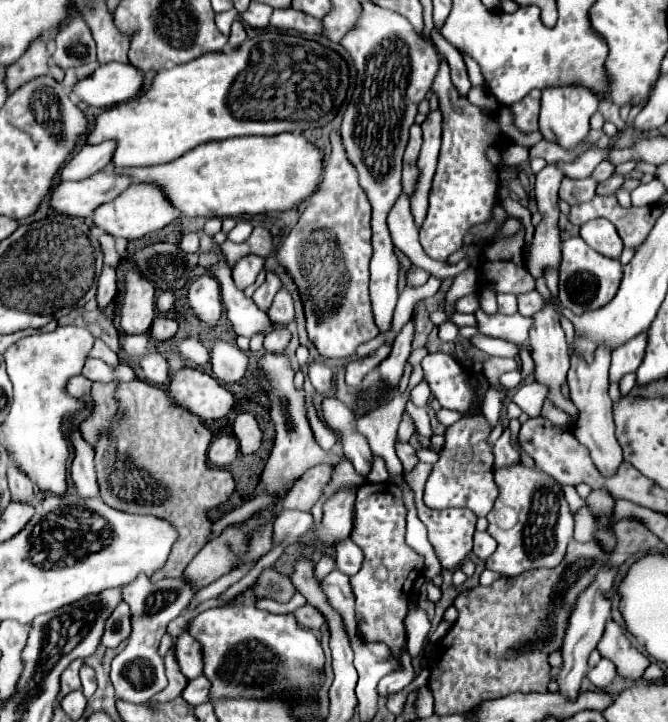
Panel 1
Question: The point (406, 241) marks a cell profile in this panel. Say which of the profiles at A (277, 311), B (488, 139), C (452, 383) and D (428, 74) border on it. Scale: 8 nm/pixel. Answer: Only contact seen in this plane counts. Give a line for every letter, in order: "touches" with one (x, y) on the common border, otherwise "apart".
A: apart
B: touches (426, 252)
C: apart
D: touches (387, 222)

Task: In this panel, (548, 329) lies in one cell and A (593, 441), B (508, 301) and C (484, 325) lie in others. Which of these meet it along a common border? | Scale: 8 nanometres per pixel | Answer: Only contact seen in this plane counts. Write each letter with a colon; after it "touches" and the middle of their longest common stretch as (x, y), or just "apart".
A: touches (569, 366)
B: apart
C: touches (529, 328)

